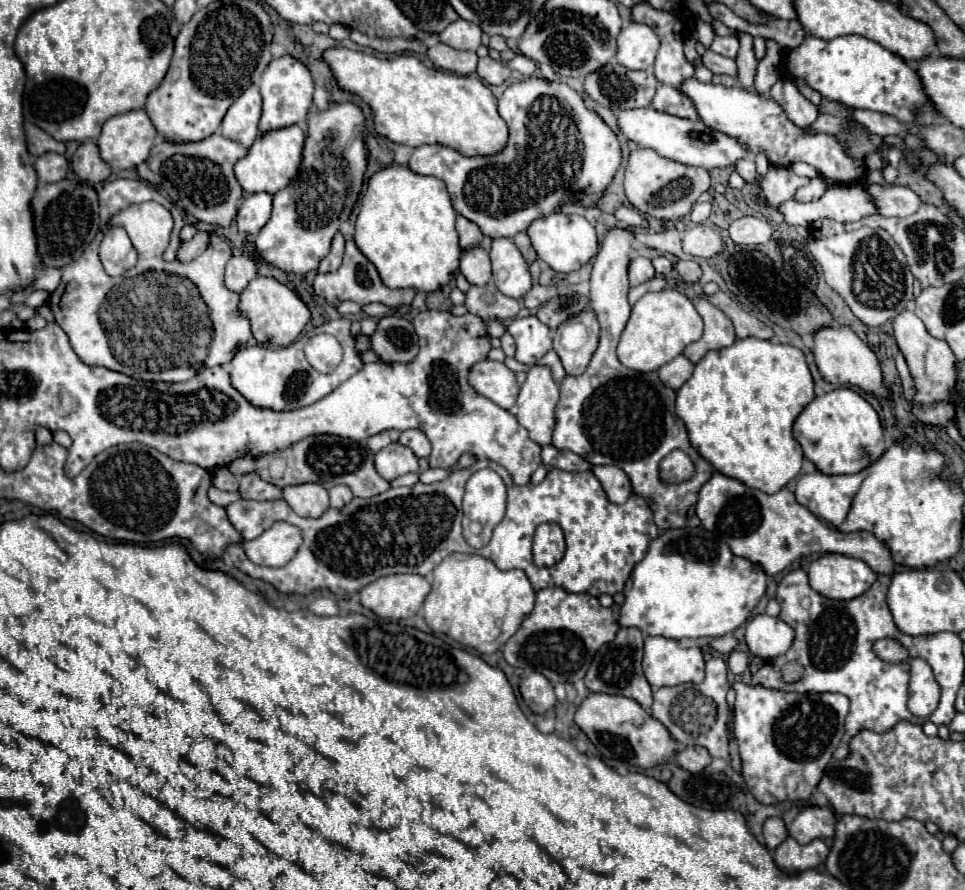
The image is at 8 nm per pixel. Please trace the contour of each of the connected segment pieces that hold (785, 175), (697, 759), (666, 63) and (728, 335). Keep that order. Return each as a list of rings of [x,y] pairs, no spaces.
[[[771,166],[765,180],[761,182],[763,194],[771,206],[779,206],[787,202],[789,198],[795,196],[795,192],[809,184],[809,178],[797,176],[791,168],[781,168],[781,166]]]
[[[691,746],[691,748],[681,748],[677,754],[675,754],[675,762],[689,770],[689,772],[701,772],[703,768],[707,768],[711,764],[711,756],[705,748],[701,746]]]
[[[637,2],[631,8],[631,16],[633,16],[633,22],[651,26],[661,40],[661,48],[659,48],[659,54],[657,54],[657,60],[655,60],[655,78],[659,82],[671,84],[671,86],[681,86],[685,80],[695,76],[695,66],[687,60],[687,56],[683,52],[685,38],[689,36],[689,32],[693,28],[691,26],[693,24],[691,10],[687,10],[687,8],[683,12],[679,12],[679,10],[657,10],[649,2]]]
[[[695,300],[695,308],[705,322],[705,332],[701,340],[689,344],[683,352],[693,364],[697,364],[709,350],[727,348],[737,340],[733,332],[733,322],[717,306],[709,304],[707,300]]]

